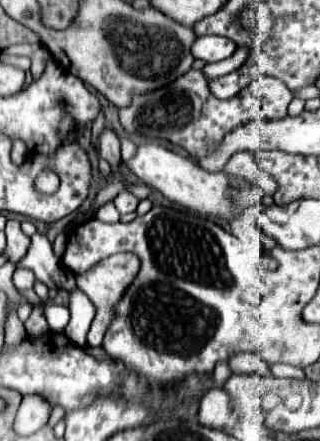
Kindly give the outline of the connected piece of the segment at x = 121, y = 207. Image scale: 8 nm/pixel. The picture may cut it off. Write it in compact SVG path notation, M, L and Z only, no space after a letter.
M121 192L121 194L115 196L113 204L115 204L115 208L119 210L119 214L127 214L127 212L135 212L139 200L137 200L133 194L129 194L129 192Z

